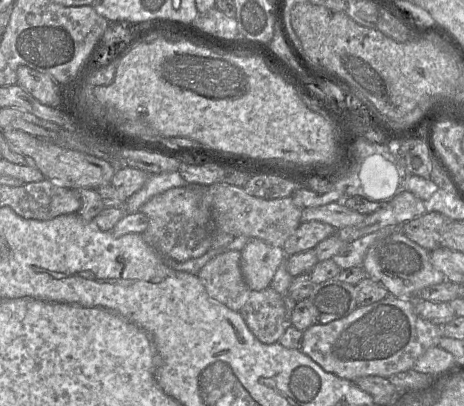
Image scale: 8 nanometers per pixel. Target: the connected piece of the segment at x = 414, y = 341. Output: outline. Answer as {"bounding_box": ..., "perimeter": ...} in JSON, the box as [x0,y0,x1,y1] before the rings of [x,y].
{"bounding_box":[300,295,443,382],"perimeter":[[[393,295],[370,304],[357,307],[349,315],[327,324],[314,324],[303,331],[303,345],[300,349],[325,371],[355,382],[365,376],[389,378],[400,372],[412,369],[417,359],[429,348],[438,346],[443,336],[442,326],[420,318],[414,310],[413,299],[400,299]]]}

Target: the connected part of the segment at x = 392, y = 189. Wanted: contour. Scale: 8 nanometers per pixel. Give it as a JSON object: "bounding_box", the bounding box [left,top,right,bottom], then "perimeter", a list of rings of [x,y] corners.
{"bounding_box":[359,154,399,202],"perimeter":[[[378,154],[362,162],[359,179],[365,198],[370,201],[385,202],[392,199],[399,185],[396,165]]]}

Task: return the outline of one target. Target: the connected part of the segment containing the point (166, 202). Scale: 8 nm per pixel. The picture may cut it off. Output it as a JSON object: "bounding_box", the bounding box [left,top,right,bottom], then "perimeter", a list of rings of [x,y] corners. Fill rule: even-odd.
{"bounding_box":[140,182,302,275],"perimeter":[[[217,182],[210,186],[188,184],[171,188],[152,197],[140,209],[148,219],[148,226],[141,234],[144,240],[159,254],[166,257],[165,264],[175,270],[197,275],[211,259],[228,251],[242,251],[251,238],[260,239],[272,246],[283,247],[285,241],[301,224],[302,209],[296,206],[291,197],[264,199],[248,194],[242,187]],[[223,232],[234,236],[227,246],[211,249],[213,234]]]}

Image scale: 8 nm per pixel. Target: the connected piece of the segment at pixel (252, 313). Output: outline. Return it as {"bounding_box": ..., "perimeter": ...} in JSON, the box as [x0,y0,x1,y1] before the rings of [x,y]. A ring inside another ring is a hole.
{"bounding_box":[239,287,290,344],"perimeter":[[[267,287],[262,291],[250,290],[249,298],[239,310],[239,313],[255,337],[264,344],[278,342],[285,330],[290,326],[284,298],[271,287]]]}

